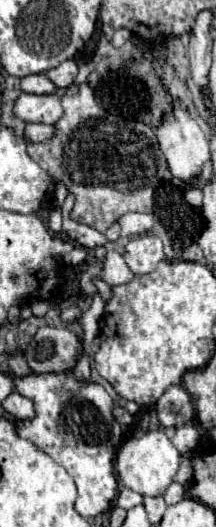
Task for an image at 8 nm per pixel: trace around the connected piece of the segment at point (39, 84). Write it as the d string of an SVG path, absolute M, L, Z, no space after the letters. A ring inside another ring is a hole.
M38 73L38 75L28 75L22 79L22 91L44 95L44 93L54 93L56 87L44 73Z

